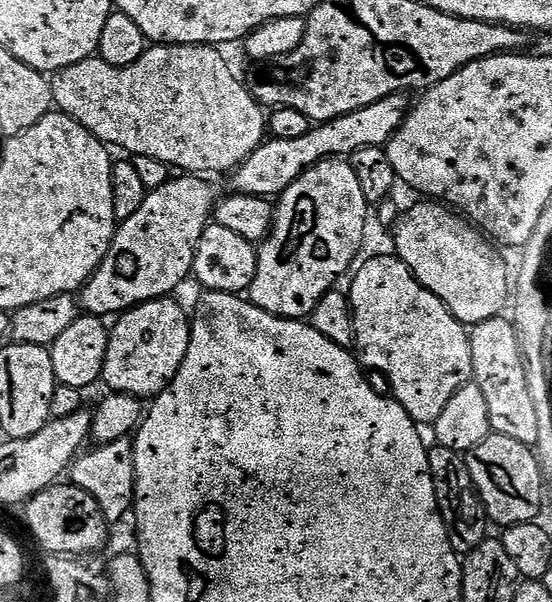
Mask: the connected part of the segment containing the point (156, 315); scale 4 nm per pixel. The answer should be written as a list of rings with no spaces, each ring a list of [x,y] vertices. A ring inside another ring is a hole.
[[[161,298],[139,304],[137,308],[123,313],[115,321],[116,325],[111,325],[102,380],[109,384],[112,392],[155,398],[168,389],[186,358],[192,337],[189,313],[184,313],[183,306],[174,301]]]

